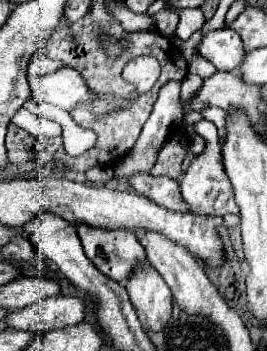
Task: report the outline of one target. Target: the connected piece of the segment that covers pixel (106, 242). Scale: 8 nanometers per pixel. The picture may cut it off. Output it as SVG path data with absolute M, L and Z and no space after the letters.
M75 223L77 227L77 235L83 243L85 255L93 261L93 265L107 277L121 281L127 279L127 275L131 275L131 267L139 261L145 259L145 249L141 247L141 243L137 241L135 233L127 231L127 229L103 229L103 227L91 227L87 223Z

